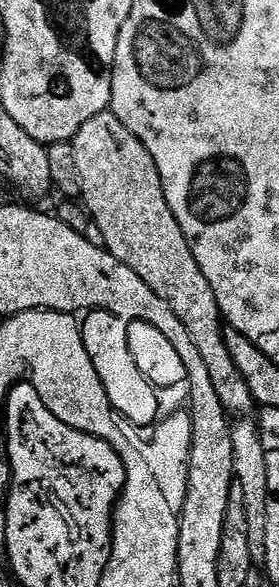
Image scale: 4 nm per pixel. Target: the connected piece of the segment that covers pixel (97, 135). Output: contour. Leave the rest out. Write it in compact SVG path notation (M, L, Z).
M111 110L98 113L98 117L90 117L90 121L86 121L78 129L78 133L70 142L74 149L77 179L81 185L79 198L94 227L100 230L99 238L103 246L111 255L118 257L118 261L134 269L134 273L138 273L138 277L142 277L142 281L146 281L146 285L150 285L150 289L154 289L154 293L158 293L158 297L162 297L162 301L166 301L166 305L174 309L178 321L186 325L186 333L190 333L190 341L198 345L198 353L202 353L202 361L206 361L212 376L217 380L224 379L224 387L222 383L220 391L224 410L229 413L250 412L248 410L254 407L254 400L246 381L238 373L224 345L222 316L218 309L218 301L206 277L202 277L202 269L198 269L198 261L194 261L194 253L190 253L190 245L166 201L166 193L162 189L162 177L158 177L154 157L146 153L142 141L138 141L138 137L134 137L134 133L130 133L130 129L126 129L126 125L122 125L122 121L118 121L118 117L113 115Z

